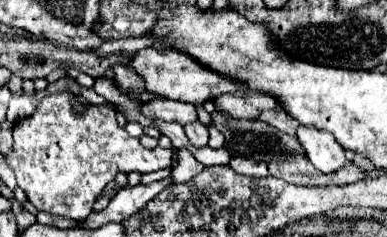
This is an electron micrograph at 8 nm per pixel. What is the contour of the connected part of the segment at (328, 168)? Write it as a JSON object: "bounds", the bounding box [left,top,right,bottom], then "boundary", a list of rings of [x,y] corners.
{"bounds":[296,126,346,174],"boundary":[[[298,126],[296,138],[300,146],[306,150],[308,160],[324,174],[330,174],[332,170],[338,170],[344,166],[346,156],[344,148],[336,142],[336,138],[330,132],[314,130],[314,126]]]}

